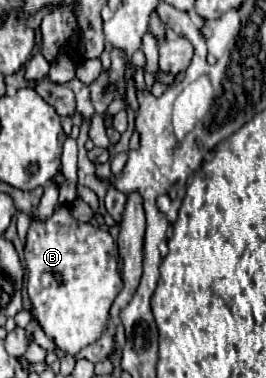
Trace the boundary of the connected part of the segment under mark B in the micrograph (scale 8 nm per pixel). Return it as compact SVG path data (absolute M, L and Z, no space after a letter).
M58 204L50 218L40 220L36 216L30 218L30 228L24 244L24 260L28 270L28 296L32 302L32 314L36 316L40 328L48 338L56 342L56 346L70 356L76 356L82 348L96 342L102 336L102 330L108 322L108 312L112 302L122 290L122 278L118 272L118 248L112 236L106 230L100 230L92 224L78 222L72 216L70 204Z

